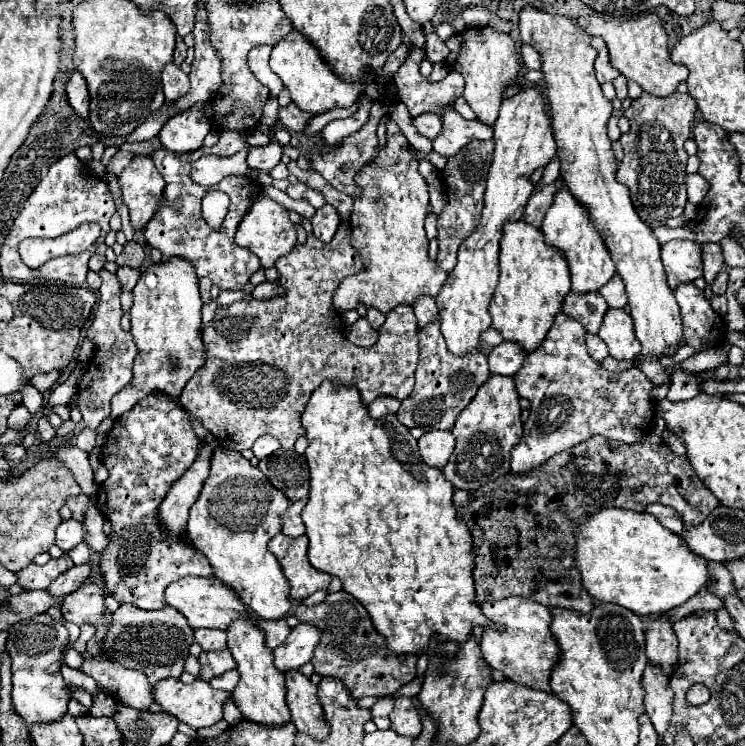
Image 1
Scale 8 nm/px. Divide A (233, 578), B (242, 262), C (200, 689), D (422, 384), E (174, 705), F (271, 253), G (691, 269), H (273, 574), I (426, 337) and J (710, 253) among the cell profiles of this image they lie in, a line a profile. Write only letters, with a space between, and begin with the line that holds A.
A H
B
C E
D I
F
G
J

